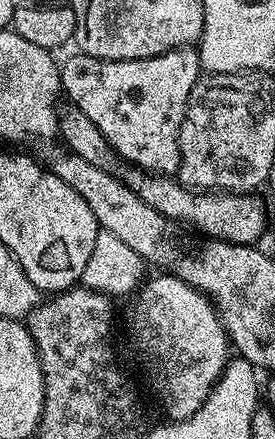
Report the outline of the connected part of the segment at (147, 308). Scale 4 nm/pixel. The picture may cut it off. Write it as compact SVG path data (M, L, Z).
M151 275L137 289L136 295L142 300L142 316L128 316L129 339L132 344L142 344L141 359L146 359L150 363L151 370L158 375L154 384L158 387L163 410L170 415L167 417L171 421L187 420L189 416L196 414L196 410L200 410L200 406L204 406L208 394L214 388L214 383L221 378L222 371L226 369L227 359L231 355L232 345L209 298L203 292L188 286L176 275L162 275L166 276Z

